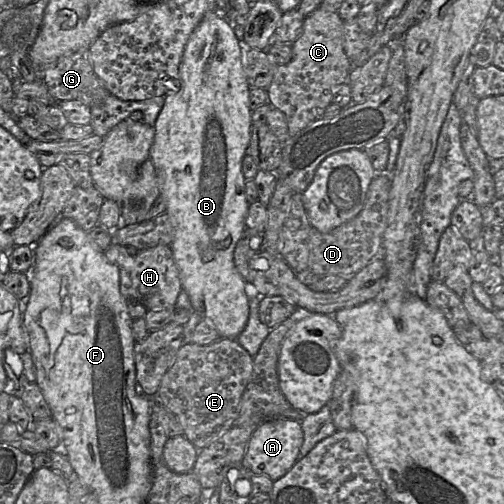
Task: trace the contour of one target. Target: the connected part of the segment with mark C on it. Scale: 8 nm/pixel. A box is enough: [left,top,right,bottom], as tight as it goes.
[267,8,352,137]

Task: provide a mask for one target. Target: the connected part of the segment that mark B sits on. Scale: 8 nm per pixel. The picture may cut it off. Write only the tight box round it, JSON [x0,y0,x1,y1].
[150,10,252,340]

